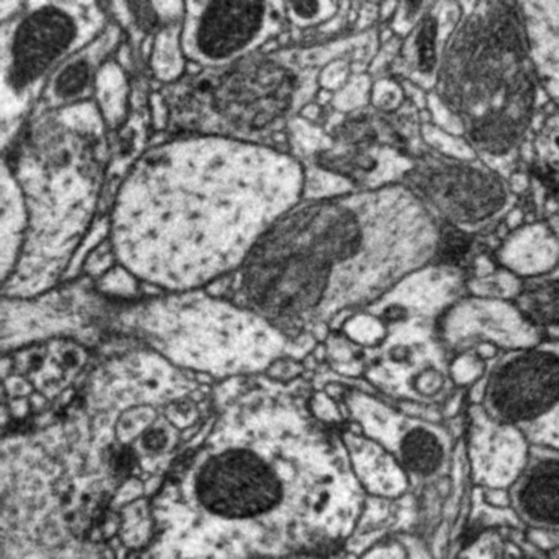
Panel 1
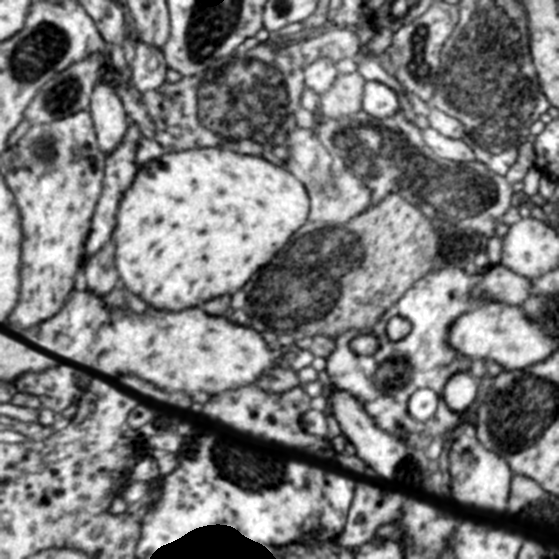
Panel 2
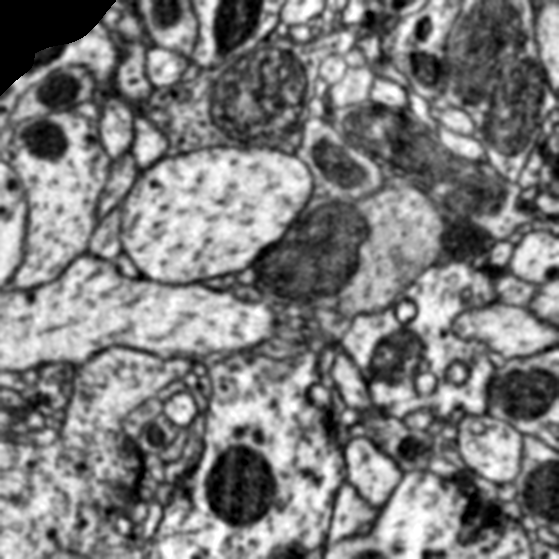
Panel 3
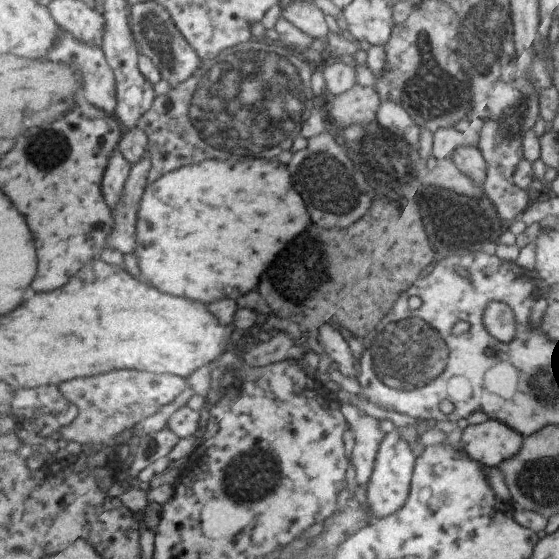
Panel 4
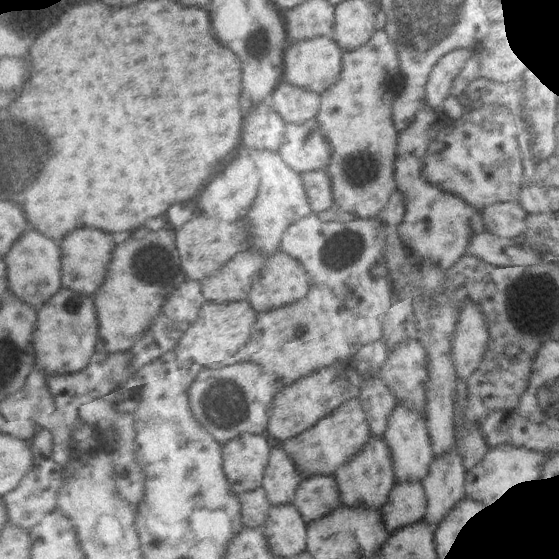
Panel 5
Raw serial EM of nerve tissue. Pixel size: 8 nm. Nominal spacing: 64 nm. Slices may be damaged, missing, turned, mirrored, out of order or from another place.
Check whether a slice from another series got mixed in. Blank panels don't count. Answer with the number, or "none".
5

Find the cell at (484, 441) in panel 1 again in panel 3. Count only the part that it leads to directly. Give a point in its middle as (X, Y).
(493, 448)

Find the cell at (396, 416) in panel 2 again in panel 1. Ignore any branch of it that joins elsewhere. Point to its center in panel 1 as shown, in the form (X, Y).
(427, 295)

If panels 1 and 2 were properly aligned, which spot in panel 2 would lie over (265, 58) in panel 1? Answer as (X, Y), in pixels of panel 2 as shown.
(243, 61)

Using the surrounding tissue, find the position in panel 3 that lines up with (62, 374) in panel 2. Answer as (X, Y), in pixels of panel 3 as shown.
(45, 368)

